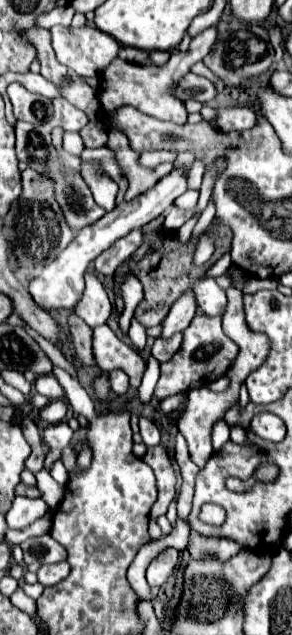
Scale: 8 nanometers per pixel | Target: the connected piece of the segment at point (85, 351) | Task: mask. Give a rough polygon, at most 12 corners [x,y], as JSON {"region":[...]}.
{"region":[[69,314],[75,358],[93,366],[91,328],[75,314]]}

